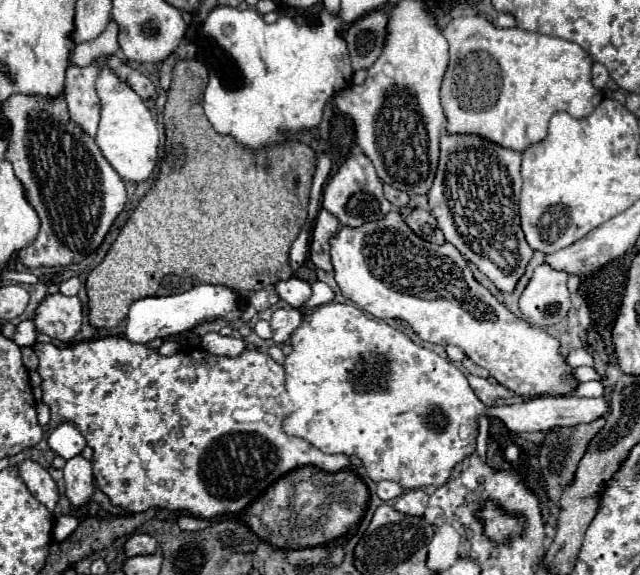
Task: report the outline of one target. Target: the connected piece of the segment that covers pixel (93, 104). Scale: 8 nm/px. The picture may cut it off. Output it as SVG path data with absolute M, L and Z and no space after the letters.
M96 59L88 67L70 67L66 71L66 103L68 103L68 115L70 119L90 137L96 135L98 121L100 121L100 99L96 97L94 81L98 75L98 69L106 59Z

